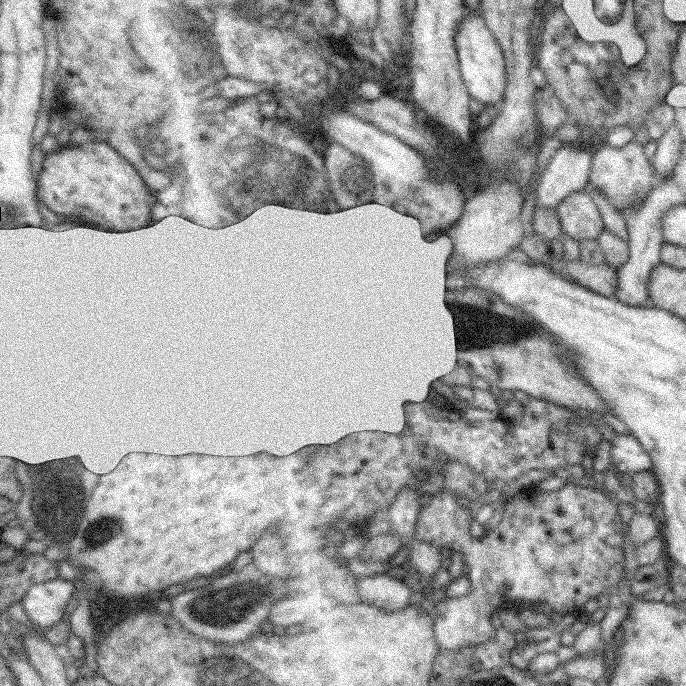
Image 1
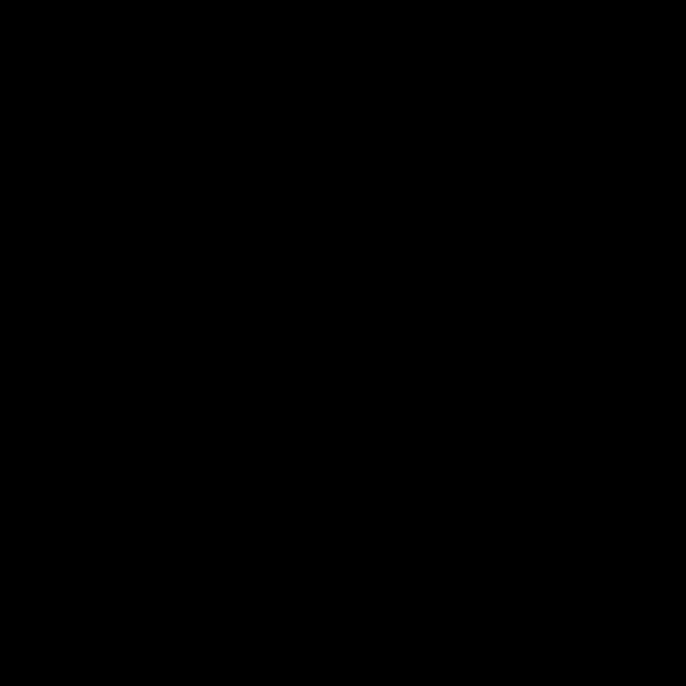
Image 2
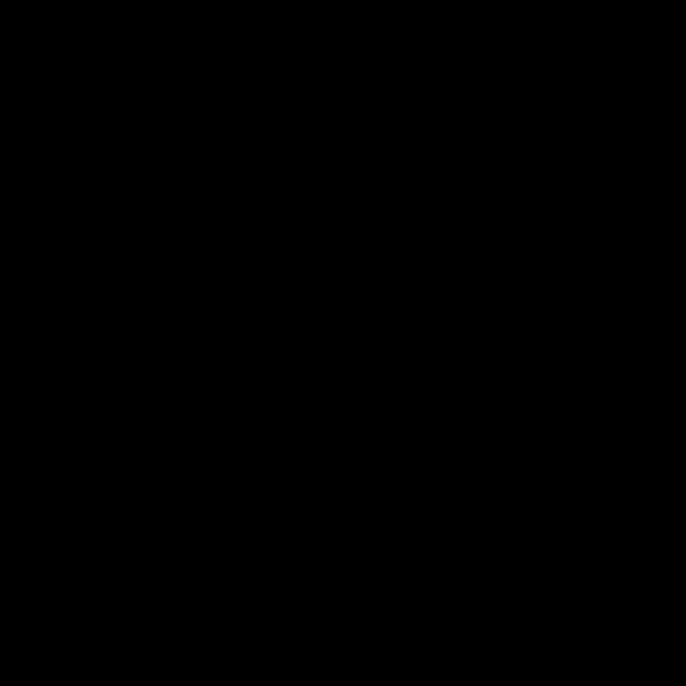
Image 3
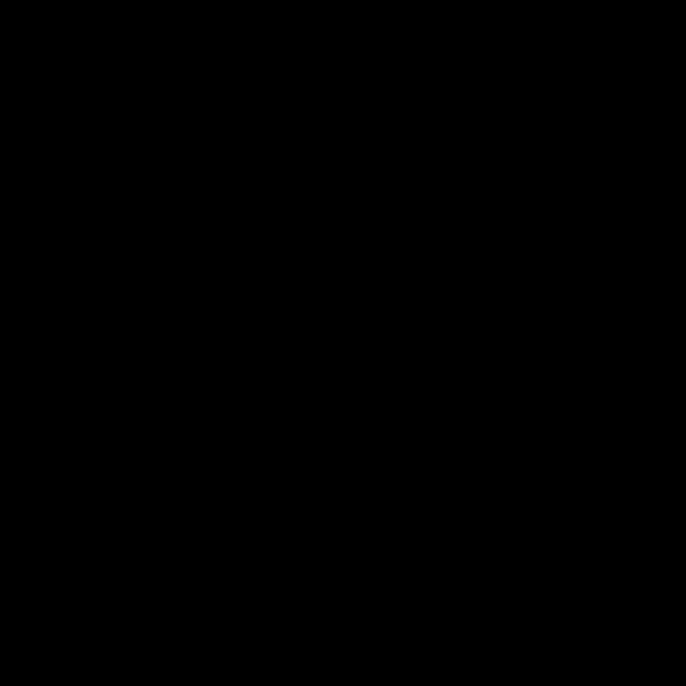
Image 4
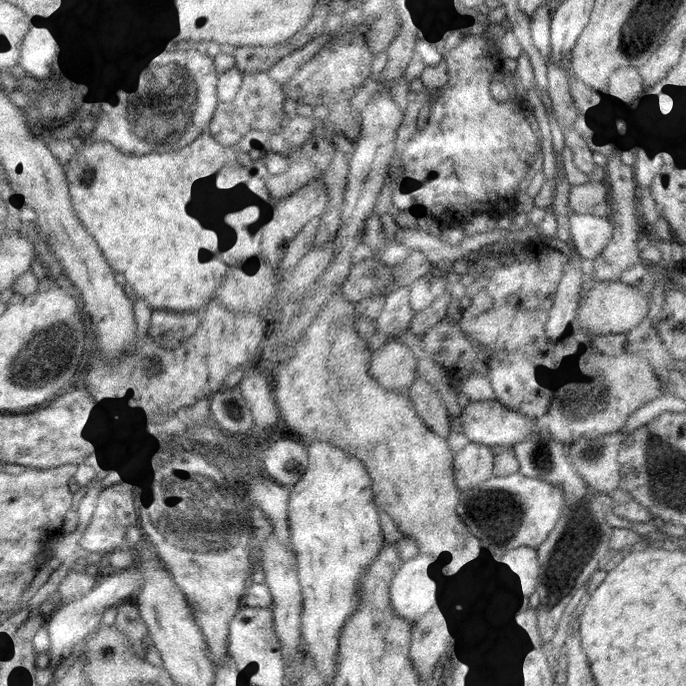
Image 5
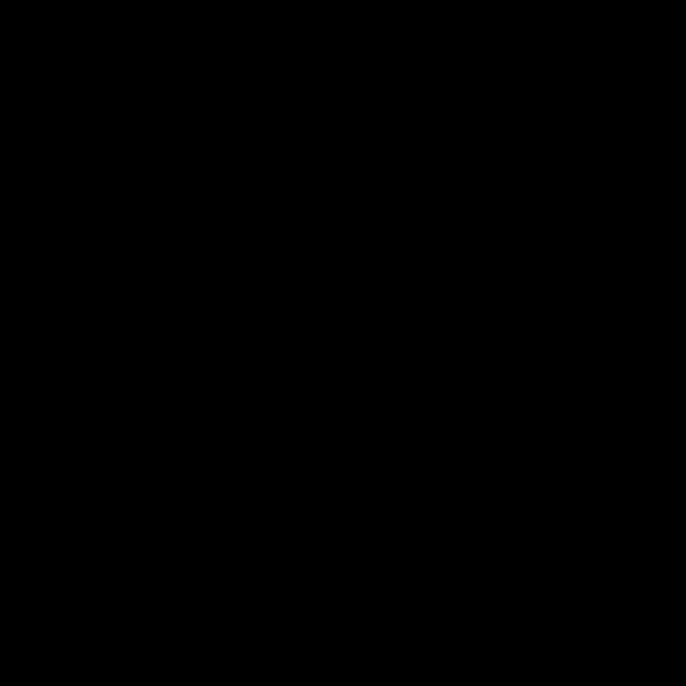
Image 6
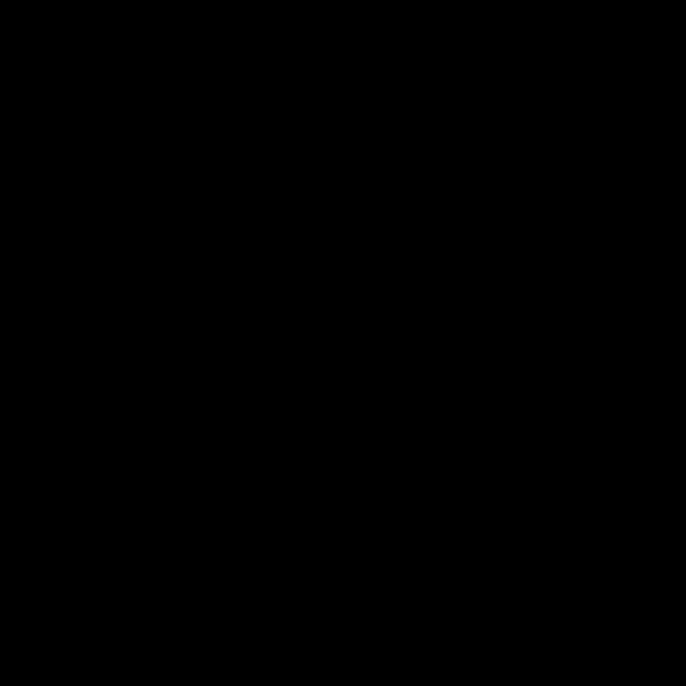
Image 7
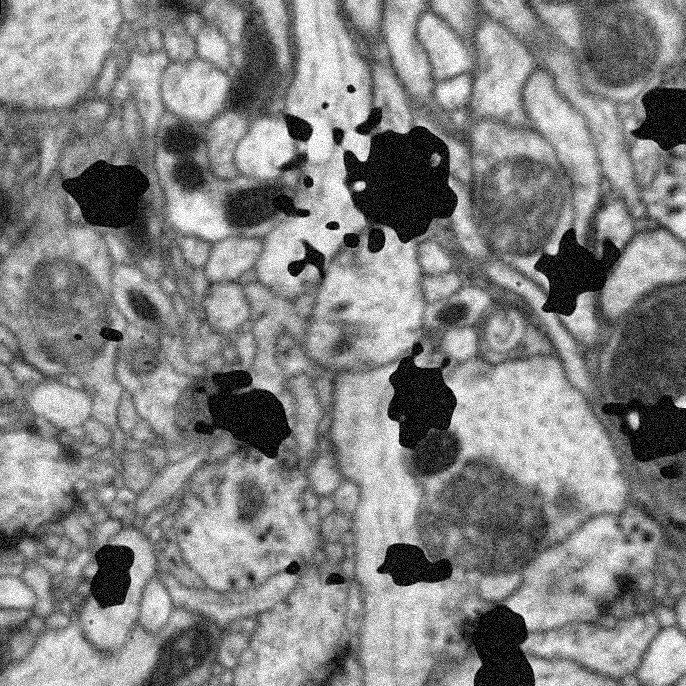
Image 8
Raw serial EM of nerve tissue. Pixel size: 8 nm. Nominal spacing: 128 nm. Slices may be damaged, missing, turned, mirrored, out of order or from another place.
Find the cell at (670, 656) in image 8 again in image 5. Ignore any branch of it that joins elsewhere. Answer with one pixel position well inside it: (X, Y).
(41, 49)

